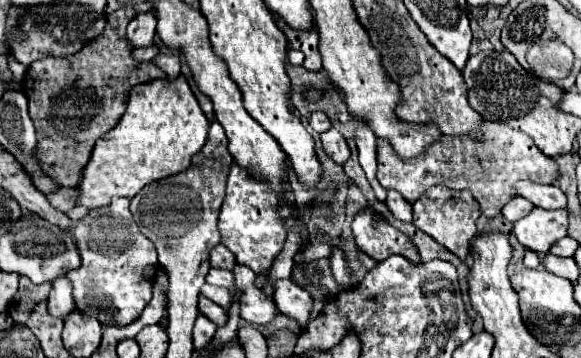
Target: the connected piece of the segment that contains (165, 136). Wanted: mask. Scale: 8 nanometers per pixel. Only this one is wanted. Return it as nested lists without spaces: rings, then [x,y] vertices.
[[[178,76],[172,82],[170,80],[152,80],[152,82],[134,86],[130,90],[126,112],[122,114],[118,124],[108,134],[104,134],[96,140],[90,160],[86,162],[86,168],[82,170],[82,178],[78,184],[80,196],[76,200],[76,204],[86,206],[86,208],[110,206],[112,198],[116,198],[116,196],[132,198],[146,184],[186,170],[192,162],[192,156],[196,152],[200,152],[202,146],[206,144],[206,136],[208,136],[208,118],[200,110],[198,100],[192,94],[184,76]]]

